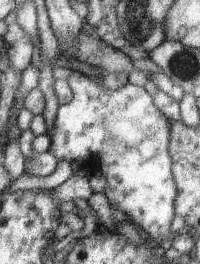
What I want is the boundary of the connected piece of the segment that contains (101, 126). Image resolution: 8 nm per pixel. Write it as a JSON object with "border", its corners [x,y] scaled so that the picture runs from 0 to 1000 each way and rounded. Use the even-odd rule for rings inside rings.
{"border":[[[365,269],[335,303],[365,375],[345,394],[285,409],[265,500],[235,504],[250,515],[235,576],[255,576],[295,610],[405,602],[420,621],[475,614],[485,648],[535,678],[520,731],[550,777],[655,822],[720,894],[745,890],[800,924],[855,883],[855,837],[880,811],[870,761],[890,727],[860,659],[860,595],[840,576],[845,451],[765,394],[770,367],[710,330],[640,314],[605,337],[560,341],[485,322],[415,277]]]}

